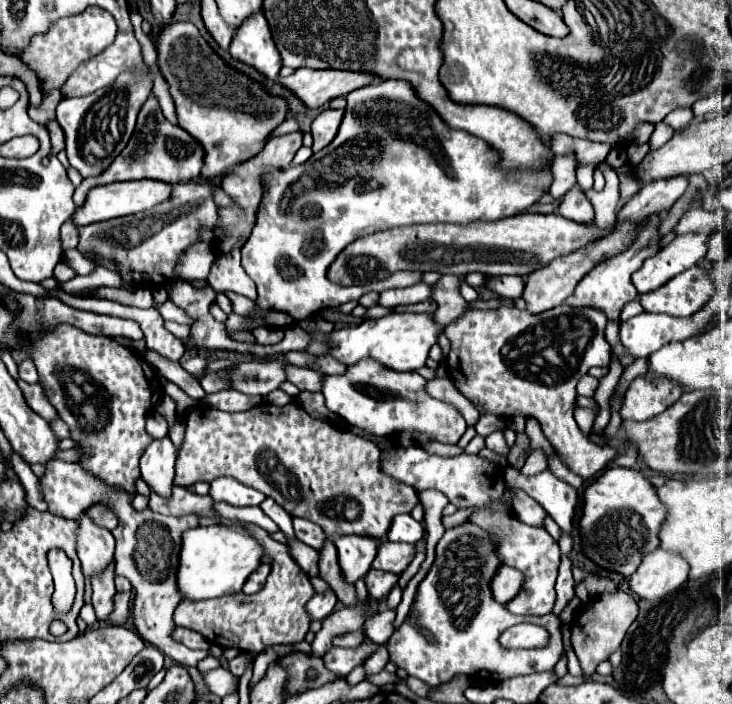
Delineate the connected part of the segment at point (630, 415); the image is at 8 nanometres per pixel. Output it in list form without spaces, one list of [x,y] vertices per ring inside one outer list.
[[[636,378],[622,402],[620,418],[622,420],[652,420],[656,414],[662,414],[668,406],[672,406],[682,396],[682,390],[676,386],[668,386],[668,382],[660,382],[660,386],[652,386],[652,382],[644,382],[644,378]]]

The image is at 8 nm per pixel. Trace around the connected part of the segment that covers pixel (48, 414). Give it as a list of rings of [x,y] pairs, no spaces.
[[[18,380],[18,386],[20,386],[20,390],[22,390],[22,394],[24,394],[26,402],[28,402],[28,406],[30,406],[36,414],[40,414],[46,422],[52,422],[52,420],[58,420],[58,418],[60,418],[60,416],[56,414],[56,408],[48,402],[48,396],[46,396],[46,392],[44,392],[44,388],[42,388],[40,382],[28,384],[28,382],[24,382],[24,380]]]

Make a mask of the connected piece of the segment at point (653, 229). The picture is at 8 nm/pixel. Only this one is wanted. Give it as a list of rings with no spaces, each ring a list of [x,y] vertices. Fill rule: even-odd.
[[[656,222],[656,226],[648,226],[648,230],[644,230],[644,234],[640,234],[640,238],[636,240],[636,246],[632,246],[632,250],[618,254],[616,258],[610,258],[608,262],[604,262],[604,266],[596,266],[596,270],[592,270],[592,274],[586,274],[578,282],[574,294],[566,300],[566,304],[576,306],[576,308],[596,308],[596,310],[602,310],[608,320],[618,320],[624,304],[638,298],[638,292],[632,286],[630,276],[644,264],[644,260],[648,256],[654,256],[658,252],[658,224],[660,222]]]

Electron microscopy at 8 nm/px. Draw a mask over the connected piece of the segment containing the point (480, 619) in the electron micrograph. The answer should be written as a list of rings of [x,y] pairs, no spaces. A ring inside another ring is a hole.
[[[472,522],[448,528],[436,546],[436,560],[428,576],[418,586],[410,616],[388,640],[390,660],[428,686],[450,682],[456,674],[490,678],[490,682],[498,684],[506,678],[514,678],[518,664],[518,650],[504,650],[498,644],[500,634],[514,624],[530,622],[544,626],[552,634],[552,644],[544,650],[532,650],[532,654],[524,650],[524,674],[554,668],[564,652],[560,618],[554,614],[514,616],[504,604],[496,602],[490,584],[500,566],[502,560],[498,556],[498,538],[494,534]],[[422,630],[430,632],[434,642],[428,642]]]

